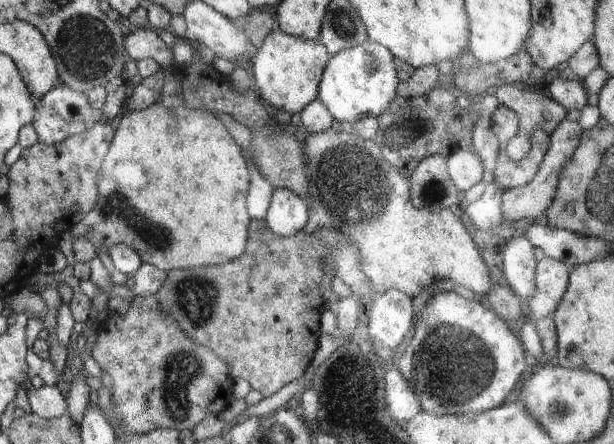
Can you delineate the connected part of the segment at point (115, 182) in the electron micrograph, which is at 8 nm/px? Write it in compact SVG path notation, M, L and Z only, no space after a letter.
M161 103L152 104L143 110L128 110L115 122L114 137L109 145L107 154L103 159L100 174L97 175L98 197L93 210L85 215L70 231L75 237L83 237L90 240L97 250L107 251L117 243L125 243L134 248L141 257L143 263L155 265L161 270L187 270L195 266L211 266L211 264L225 264L240 257L246 249L248 239L248 226L250 216L246 205L246 192L250 185L249 160L242 148L229 134L225 125L218 116L207 109L190 109L185 106L167 108Z

